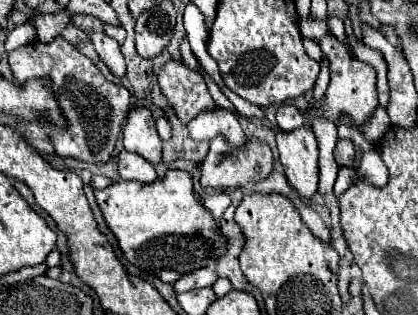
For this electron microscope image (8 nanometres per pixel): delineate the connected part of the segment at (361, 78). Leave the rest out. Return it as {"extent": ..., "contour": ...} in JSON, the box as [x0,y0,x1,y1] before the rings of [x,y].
{"extent":[300,18,378,128],"contour":[[[302,18],[300,20],[300,32],[302,32],[304,38],[318,38],[320,40],[320,48],[322,48],[324,56],[330,62],[330,84],[328,84],[328,90],[326,90],[326,94],[324,94],[320,106],[318,106],[320,116],[324,116],[326,120],[338,124],[340,122],[340,114],[346,114],[356,128],[366,124],[374,116],[374,112],[378,108],[376,70],[370,64],[352,58],[346,52],[346,48],[342,46],[342,42],[338,42],[334,36],[330,36],[326,32],[326,22],[324,20]]]}

